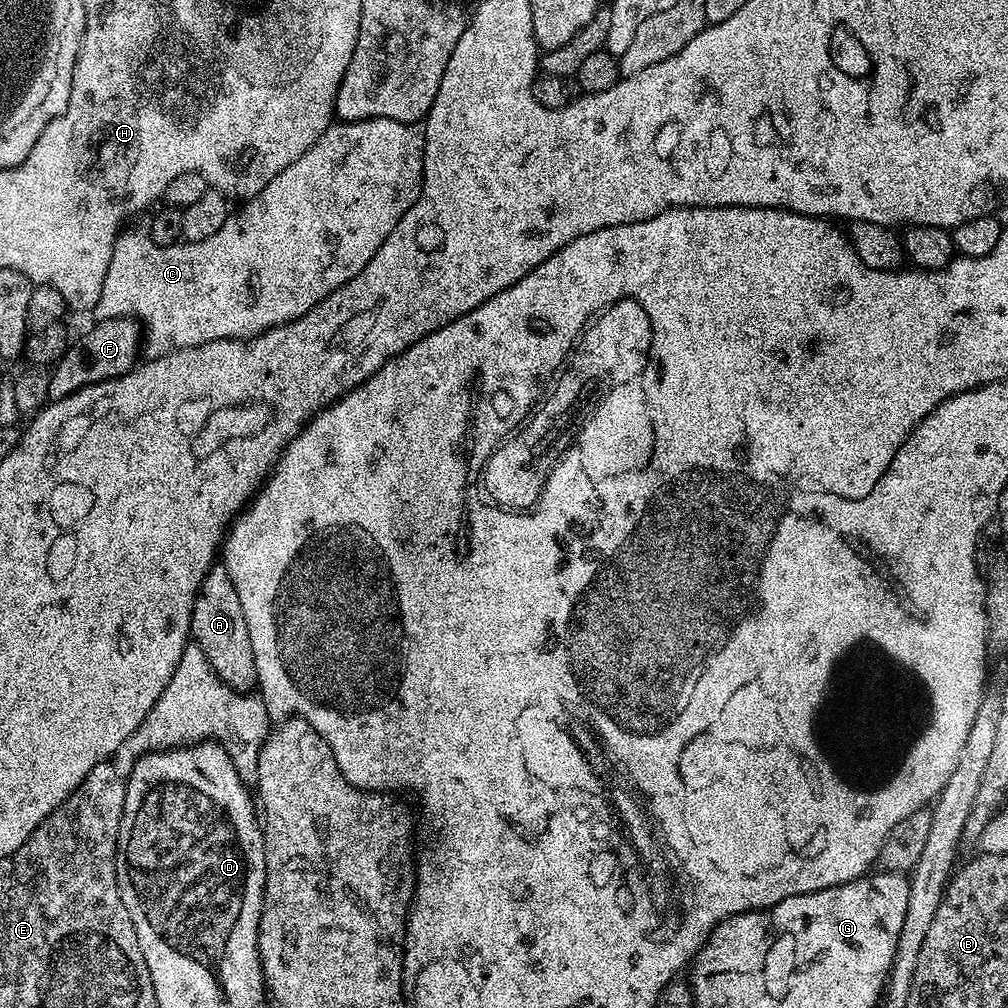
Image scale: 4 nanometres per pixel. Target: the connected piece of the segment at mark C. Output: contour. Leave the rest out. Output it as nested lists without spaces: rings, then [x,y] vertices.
[[[374,118],[373,120],[354,120],[351,122],[333,122],[328,129],[298,158],[298,162],[290,162],[282,174],[274,174],[256,196],[251,196],[239,205],[222,222],[222,230],[210,234],[210,238],[202,238],[202,242],[177,242],[159,248],[148,236],[147,231],[136,228],[121,231],[114,242],[114,254],[110,254],[110,266],[106,266],[106,278],[102,278],[102,292],[98,294],[94,312],[97,317],[106,320],[135,317],[142,325],[142,348],[149,357],[164,356],[175,348],[189,348],[202,346],[206,342],[215,340],[247,340],[262,334],[268,328],[276,328],[280,324],[288,324],[292,320],[302,318],[306,310],[310,310],[322,298],[326,298],[334,290],[338,290],[350,278],[357,276],[362,269],[374,258],[378,246],[386,242],[393,226],[400,221],[402,214],[414,206],[420,196],[420,184],[424,181],[424,133],[416,124],[403,124],[390,118]]]

